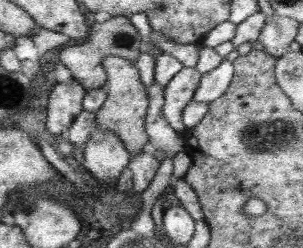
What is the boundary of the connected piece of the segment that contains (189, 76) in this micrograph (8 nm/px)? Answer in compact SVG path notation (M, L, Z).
M183 66L164 88L162 113L165 121L175 132L185 133L187 131L183 125L184 107L193 99L201 78L201 73L195 67Z

